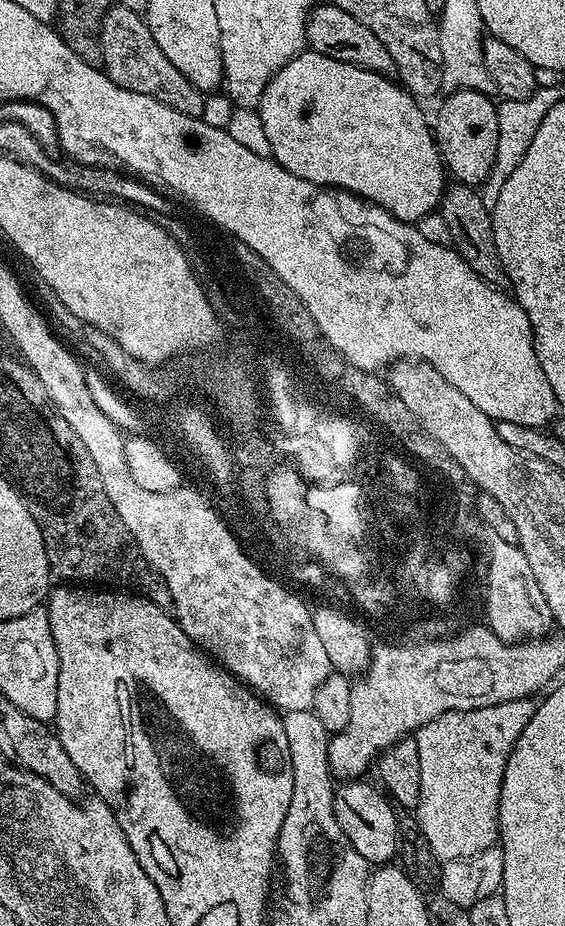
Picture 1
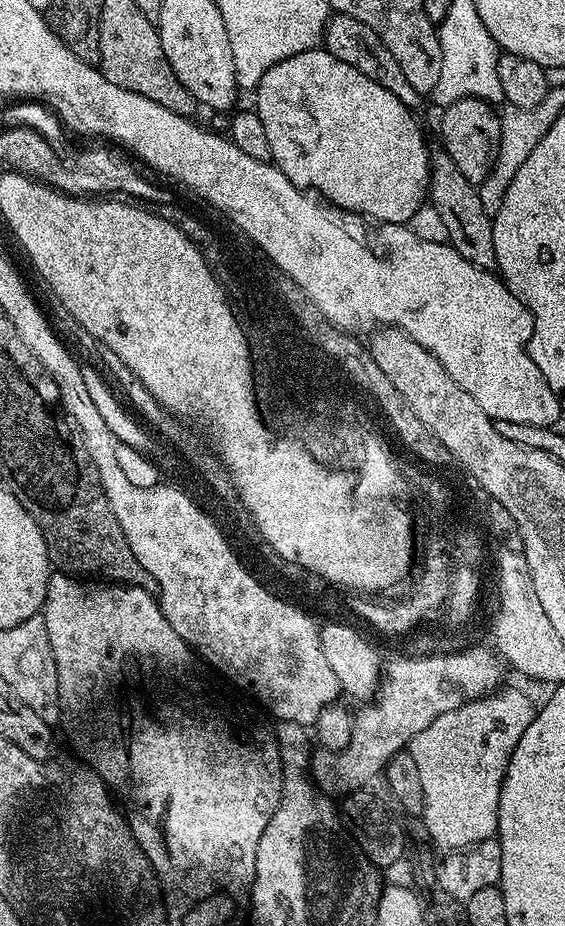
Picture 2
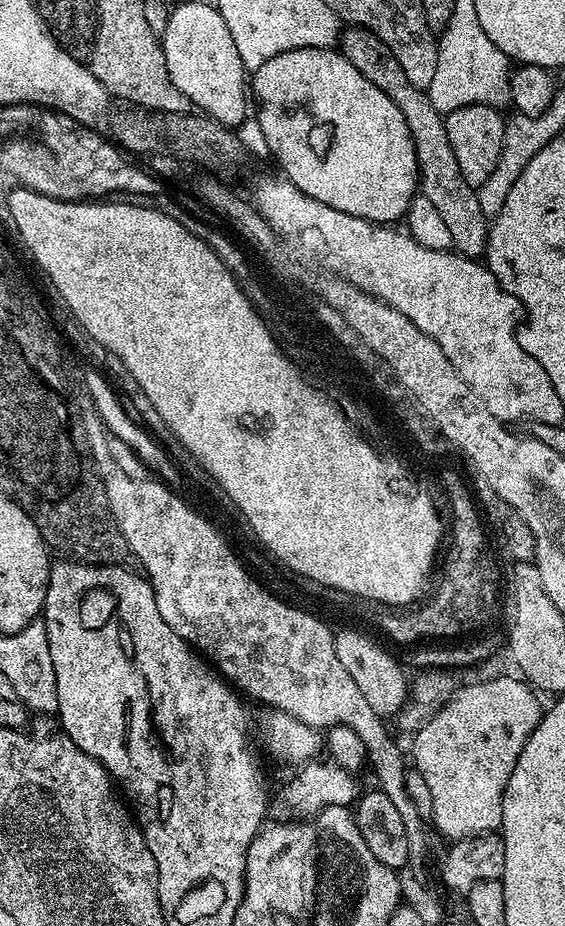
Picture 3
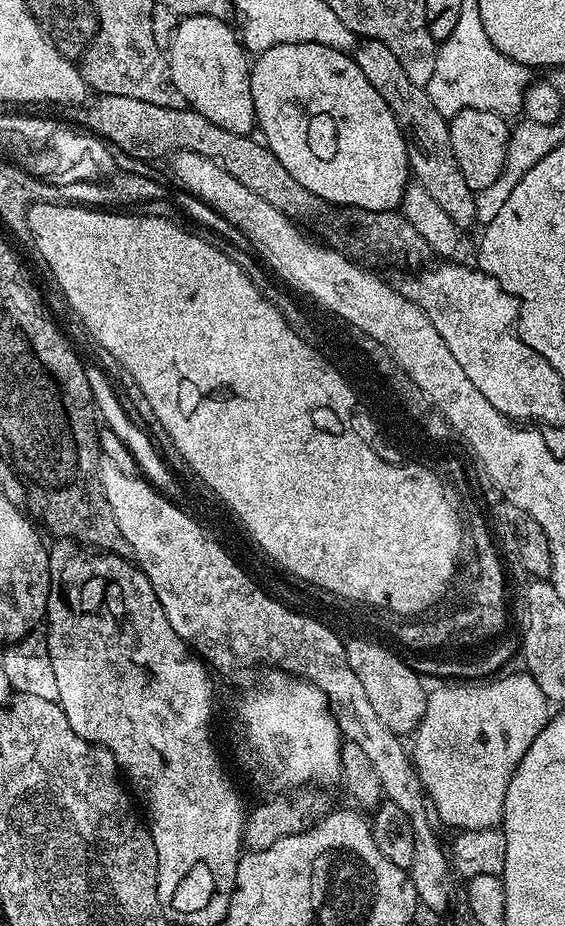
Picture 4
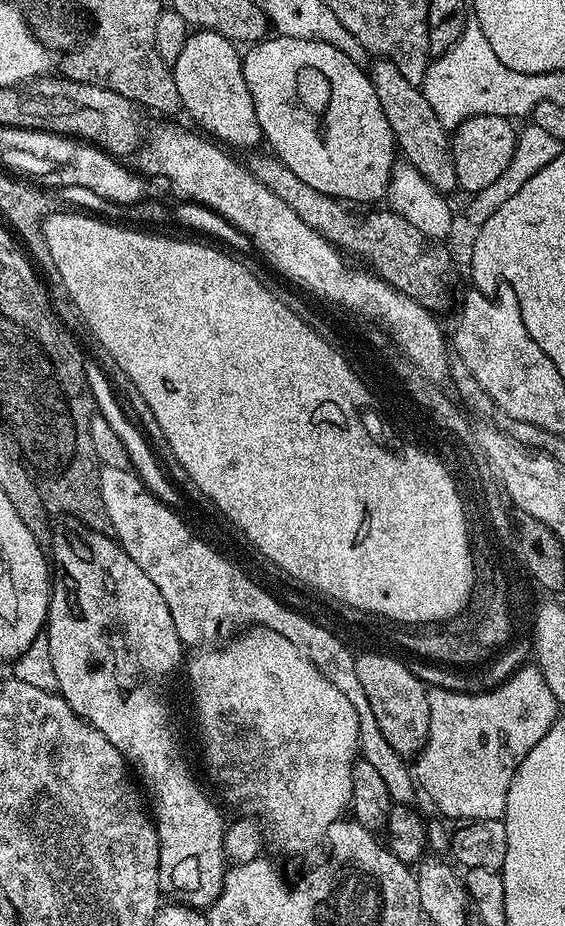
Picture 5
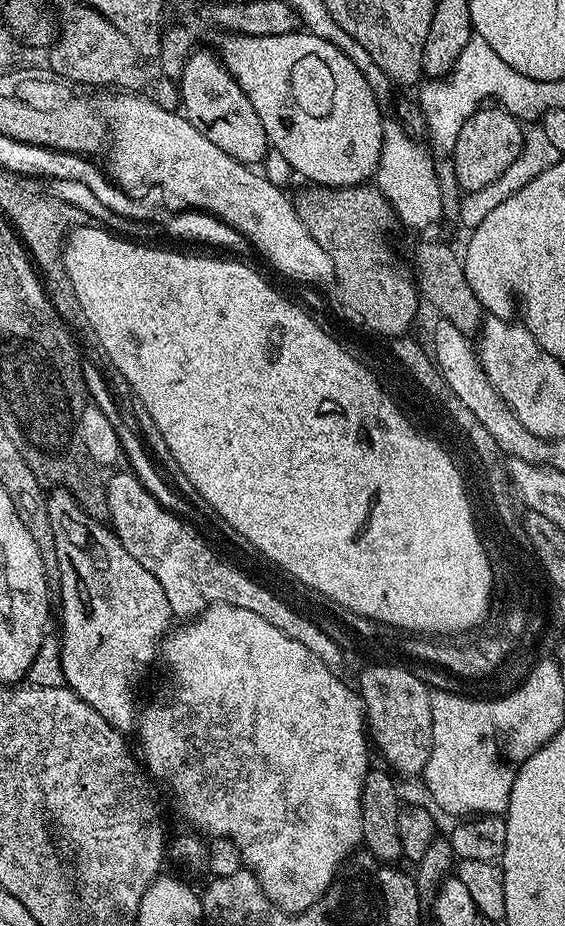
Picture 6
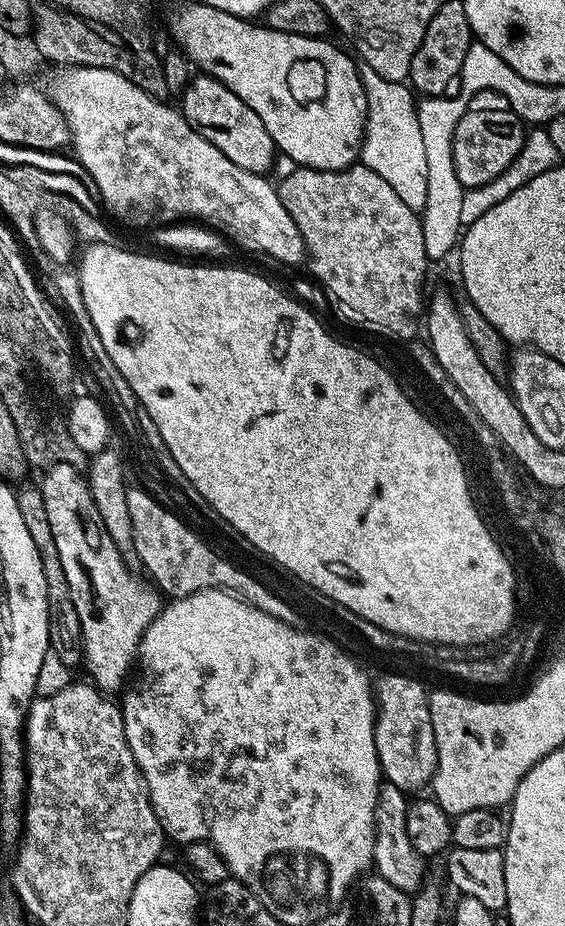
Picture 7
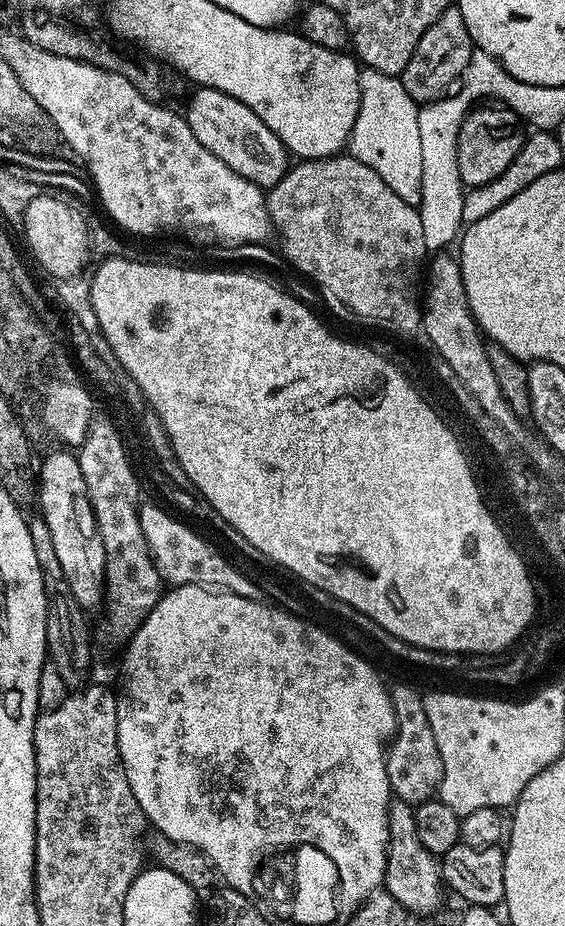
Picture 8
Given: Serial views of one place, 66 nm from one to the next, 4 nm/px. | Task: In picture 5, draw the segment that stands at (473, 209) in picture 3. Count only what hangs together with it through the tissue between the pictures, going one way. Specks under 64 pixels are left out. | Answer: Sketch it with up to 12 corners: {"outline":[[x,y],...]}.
{"outline":[[402,70],[370,75],[403,159],[457,191],[449,129]]}

